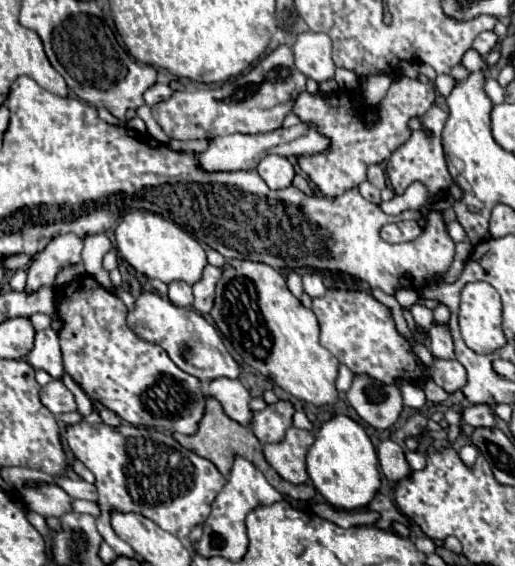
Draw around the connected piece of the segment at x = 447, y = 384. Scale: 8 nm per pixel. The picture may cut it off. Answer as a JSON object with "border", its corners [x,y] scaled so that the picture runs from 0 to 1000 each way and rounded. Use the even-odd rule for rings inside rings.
{"border":[[[843,633],[843,643],[831,650],[831,668],[839,668],[870,696],[882,696],[905,678],[905,654],[889,636]]]}

